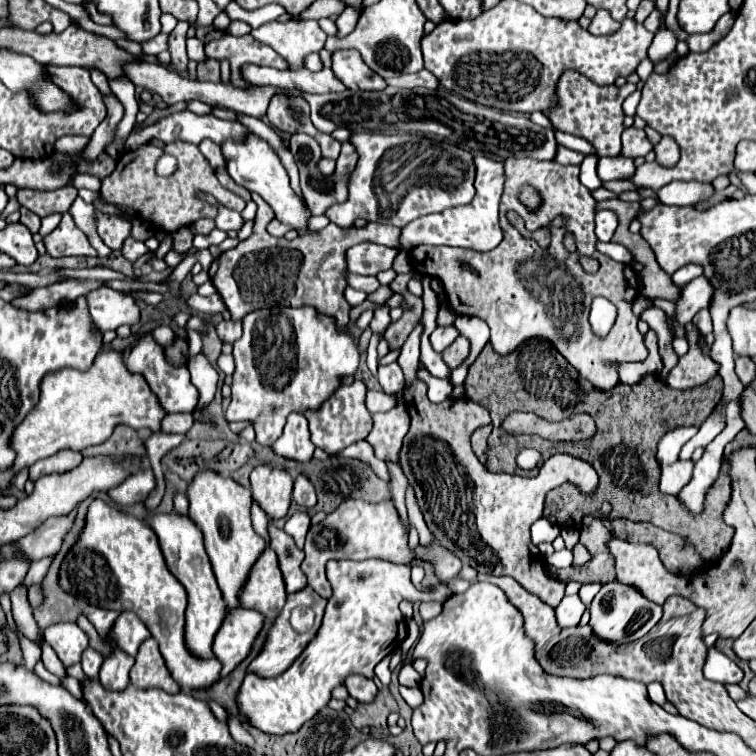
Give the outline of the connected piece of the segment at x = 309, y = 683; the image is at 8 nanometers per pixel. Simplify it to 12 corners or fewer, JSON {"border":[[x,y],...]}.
{"border":[[327,564],[331,598],[309,648],[277,678],[249,672],[237,704],[297,732],[351,674],[373,678],[405,640],[409,566]]}

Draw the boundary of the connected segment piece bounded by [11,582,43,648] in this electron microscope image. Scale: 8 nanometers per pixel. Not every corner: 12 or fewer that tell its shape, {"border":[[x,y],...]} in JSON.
{"border":[[23,582],[11,590],[17,628],[41,648],[43,630],[33,618]]}

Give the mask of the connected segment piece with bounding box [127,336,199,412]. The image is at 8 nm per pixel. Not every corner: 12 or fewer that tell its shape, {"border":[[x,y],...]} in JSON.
{"border":[[141,338],[127,358],[165,412],[193,412],[199,396],[187,368],[167,364],[161,346]]}

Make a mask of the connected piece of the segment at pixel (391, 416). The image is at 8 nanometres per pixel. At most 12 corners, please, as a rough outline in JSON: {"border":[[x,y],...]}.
{"border":[[403,404],[373,414],[365,440],[377,458],[397,462],[409,412]]}

